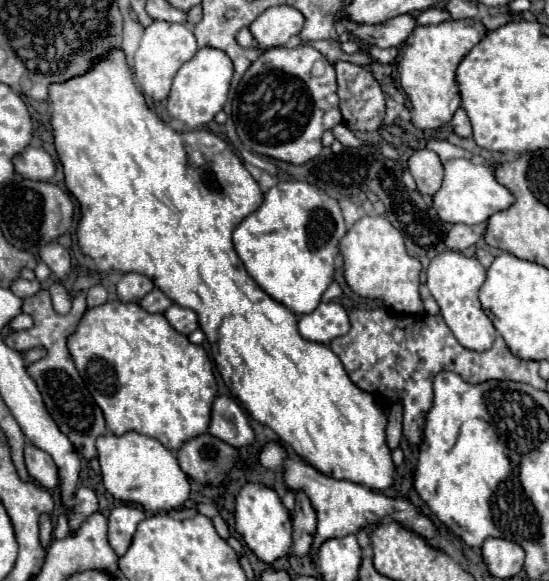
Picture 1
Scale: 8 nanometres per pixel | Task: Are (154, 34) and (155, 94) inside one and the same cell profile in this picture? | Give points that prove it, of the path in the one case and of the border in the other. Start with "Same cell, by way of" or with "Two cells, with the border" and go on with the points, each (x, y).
Same cell, by way of (155, 84)

